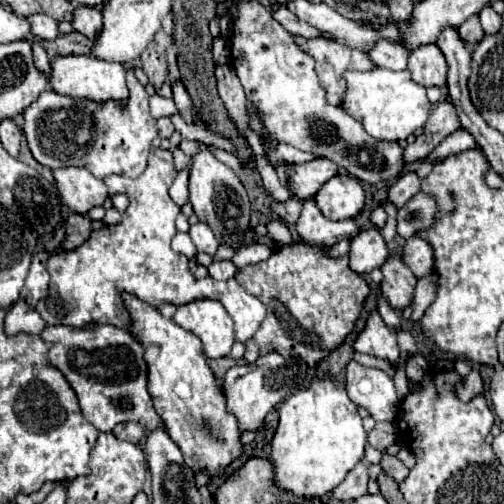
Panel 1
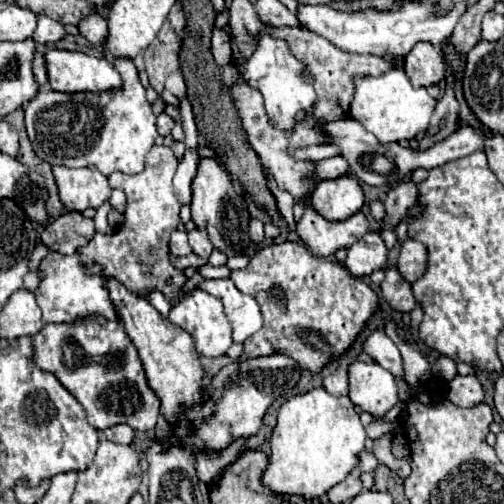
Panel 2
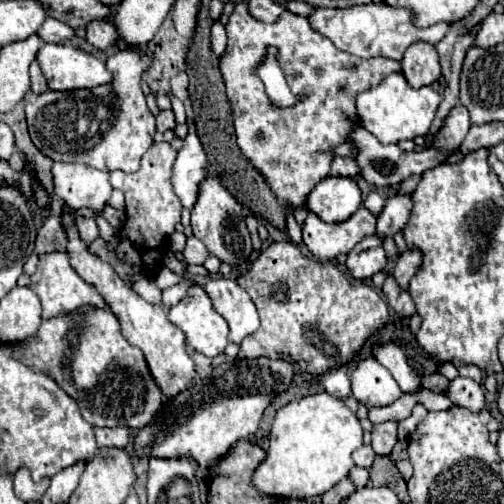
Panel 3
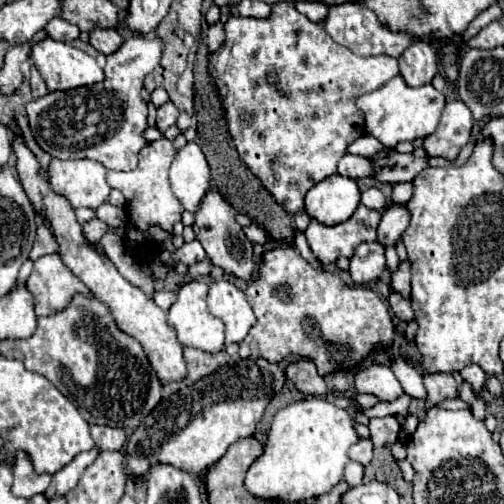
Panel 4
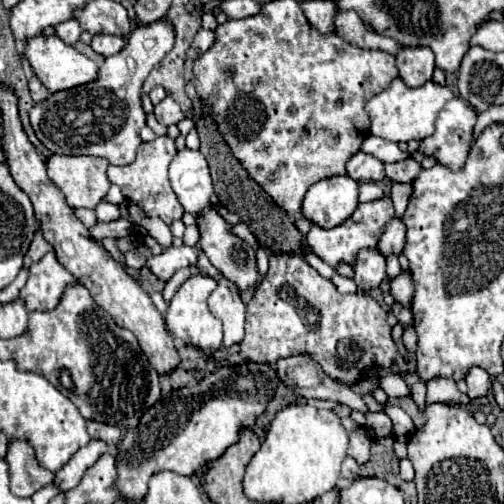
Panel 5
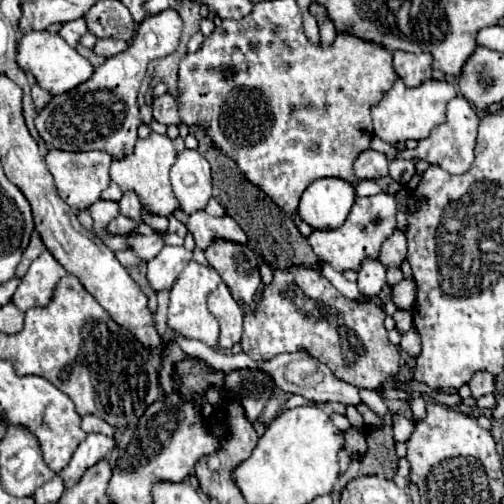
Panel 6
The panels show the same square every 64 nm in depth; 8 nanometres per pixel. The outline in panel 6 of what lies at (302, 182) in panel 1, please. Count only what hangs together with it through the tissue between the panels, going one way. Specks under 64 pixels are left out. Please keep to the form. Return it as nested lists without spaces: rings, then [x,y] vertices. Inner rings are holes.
[[[366,150],[354,162],[354,170],[356,170],[356,176],[360,180],[364,180],[364,178],[376,180],[376,178],[382,178],[382,176],[388,176],[388,164],[390,162],[388,162],[388,156],[384,152]]]

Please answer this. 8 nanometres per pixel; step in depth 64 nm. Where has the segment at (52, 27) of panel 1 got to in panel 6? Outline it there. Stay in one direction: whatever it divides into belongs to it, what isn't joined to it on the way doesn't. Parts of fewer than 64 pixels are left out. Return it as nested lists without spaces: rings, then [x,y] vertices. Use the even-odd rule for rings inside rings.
[[[80,18],[80,20],[72,20],[72,22],[64,24],[64,28],[60,30],[60,36],[62,36],[62,38],[64,38],[72,48],[74,48],[86,32],[88,32],[86,20],[84,20],[84,18]]]

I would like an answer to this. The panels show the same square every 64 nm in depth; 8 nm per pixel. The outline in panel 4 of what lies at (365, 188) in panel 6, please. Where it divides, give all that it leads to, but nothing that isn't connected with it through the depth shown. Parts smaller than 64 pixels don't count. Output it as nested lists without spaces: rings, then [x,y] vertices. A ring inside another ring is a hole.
[[[370,186],[362,192],[362,204],[368,208],[374,208],[374,210],[382,210],[386,204],[386,196],[376,186]]]

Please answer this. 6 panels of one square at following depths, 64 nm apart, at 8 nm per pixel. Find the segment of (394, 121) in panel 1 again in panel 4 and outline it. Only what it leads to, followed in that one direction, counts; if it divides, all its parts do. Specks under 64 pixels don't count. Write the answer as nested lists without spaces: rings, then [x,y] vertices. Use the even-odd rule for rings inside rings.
[[[396,76],[382,88],[358,98],[358,108],[366,114],[366,132],[376,136],[386,146],[396,146],[404,140],[412,142],[416,138],[426,138],[434,134],[444,106],[446,96],[438,92],[432,84],[410,88],[402,76]]]

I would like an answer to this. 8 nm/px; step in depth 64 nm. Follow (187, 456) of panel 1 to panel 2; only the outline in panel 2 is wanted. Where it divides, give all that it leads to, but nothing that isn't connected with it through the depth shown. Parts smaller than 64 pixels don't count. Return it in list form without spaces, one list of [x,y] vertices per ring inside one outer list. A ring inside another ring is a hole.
[[[104,278],[104,284],[108,288],[110,300],[114,302],[120,320],[124,322],[124,330],[128,338],[140,352],[148,376],[148,384],[162,400],[160,412],[166,416],[168,422],[176,424],[174,432],[182,442],[186,442],[186,436],[192,432],[192,428],[186,420],[180,420],[180,412],[200,402],[200,382],[204,378],[204,370],[198,362],[198,352],[194,348],[192,336],[182,328],[176,328],[166,316],[162,316],[154,306],[150,306],[148,300],[124,288],[116,278]]]

